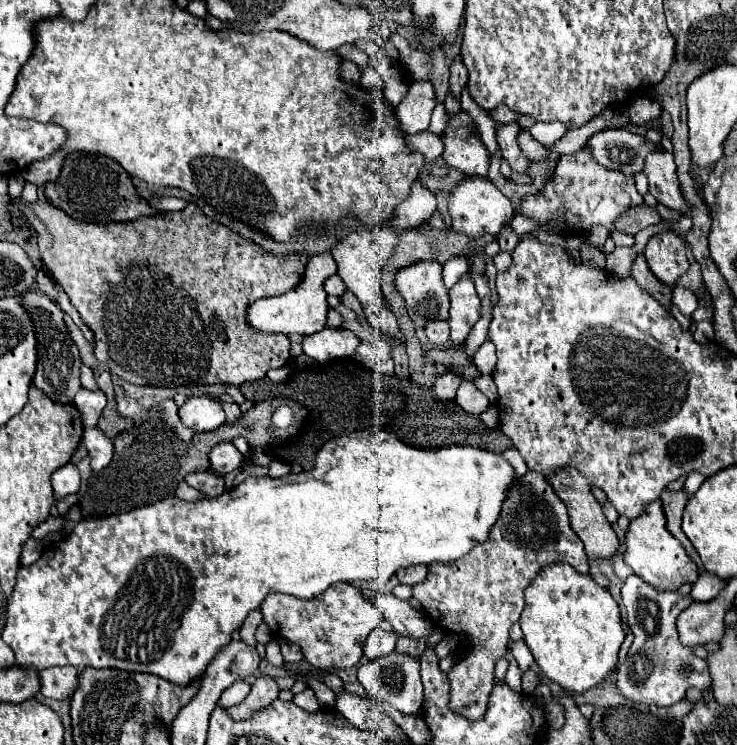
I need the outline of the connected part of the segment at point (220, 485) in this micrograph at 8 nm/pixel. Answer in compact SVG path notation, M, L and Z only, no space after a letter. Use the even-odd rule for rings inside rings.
M202 471L202 473L190 473L186 477L188 485L192 485L194 489L206 493L208 497L218 497L222 495L226 489L224 489L224 479L212 471Z

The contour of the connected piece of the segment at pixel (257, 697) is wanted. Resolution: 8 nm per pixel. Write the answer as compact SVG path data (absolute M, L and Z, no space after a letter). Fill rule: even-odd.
M260 675L260 677L254 681L248 697L246 697L240 705L228 707L226 713L228 713L234 721L246 721L246 719L250 719L252 715L256 715L258 711L266 709L272 701L276 701L276 699L278 699L278 691L280 691L280 689L278 689L278 685L276 685L276 681L274 681L272 677Z

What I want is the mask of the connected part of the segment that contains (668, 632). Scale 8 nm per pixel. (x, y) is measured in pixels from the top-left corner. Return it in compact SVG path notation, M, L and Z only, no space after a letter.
M630 575L622 585L622 601L628 611L628 625L634 633L634 643L628 651L628 659L616 671L618 693L646 705L670 707L686 699L686 691L696 687L702 693L712 695L712 675L708 663L694 655L692 649L680 645L676 633L676 617L692 603L690 595L682 597L676 591L658 593L652 585Z

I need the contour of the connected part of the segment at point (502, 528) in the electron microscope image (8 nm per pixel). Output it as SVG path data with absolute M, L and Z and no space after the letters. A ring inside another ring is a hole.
M528 471L526 475L522 475L522 477L518 479L516 485L512 485L512 487L506 491L506 499L504 499L504 503L502 503L502 511L500 511L500 515L498 515L498 521L490 527L488 541L478 543L466 557L462 557L462 559L458 559L458 561L452 561L452 563L432 563L430 567L428 567L430 571L428 571L426 581L422 581L422 583L418 583L418 585L412 587L412 597L420 601L424 613L432 619L434 627L440 627L444 635L456 635L456 637L460 639L460 645L458 645L458 661L456 661L456 665L452 667L452 671L448 673L448 681L450 681L450 703L448 703L448 707L450 707L452 713L458 713L458 715L462 715L462 717L466 717L466 719L470 719L470 721L478 721L480 717L486 715L486 711L488 711L488 697L490 697L492 687L494 687L494 667L496 667L496 661L504 659L506 653L508 653L510 627L520 619L520 613L522 613L522 609L524 609L524 589L526 589L526 587L534 581L534 577L536 577L546 565L550 565L550 563L568 563L568 565L574 567L580 575L588 575L588 571L590 571L590 563L588 563L588 557L586 557L586 553L584 553L584 545L582 545L580 537L572 531L572 527L570 527L570 523L568 523L568 509L566 509L566 505L558 499L558 495L554 493L554 489L552 489L552 485L546 481L546 477L540 477L540 473Z

